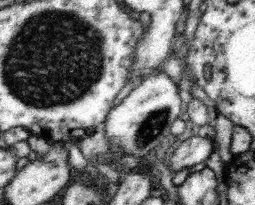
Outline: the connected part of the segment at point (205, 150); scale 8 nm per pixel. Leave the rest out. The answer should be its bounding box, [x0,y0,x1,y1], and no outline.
[170,135,212,173]

